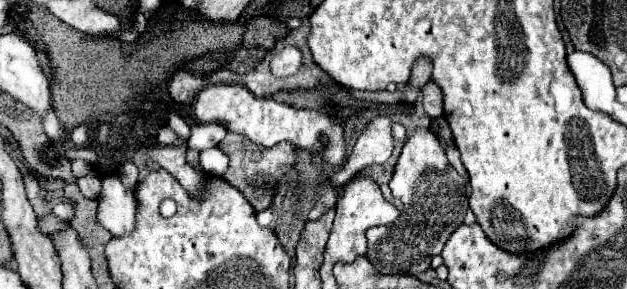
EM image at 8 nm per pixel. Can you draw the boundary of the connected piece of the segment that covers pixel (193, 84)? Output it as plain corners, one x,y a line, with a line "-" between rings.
179,70
175,72
175,76
169,82
169,94
173,98
173,102
177,104
191,104
193,96
205,86
203,80
199,80
197,76
193,76
191,72

